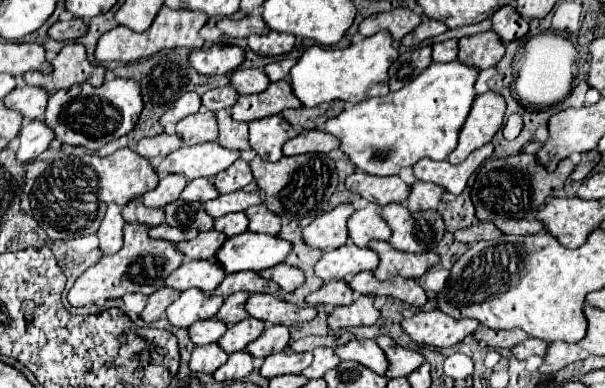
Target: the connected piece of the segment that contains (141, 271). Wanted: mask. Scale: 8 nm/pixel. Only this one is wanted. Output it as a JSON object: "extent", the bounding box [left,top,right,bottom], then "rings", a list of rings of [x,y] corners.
{"extent":[68,223,184,307],"rings":[[[126,223],[124,225],[124,245],[118,253],[100,259],[96,265],[86,269],[68,291],[68,301],[72,307],[84,307],[98,303],[100,299],[120,299],[126,293],[144,293],[152,295],[164,287],[166,277],[182,265],[184,255],[176,249],[174,243],[164,239],[152,239],[148,235],[148,225]]]}

